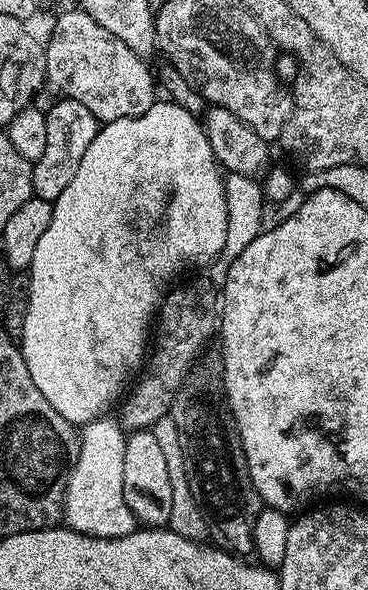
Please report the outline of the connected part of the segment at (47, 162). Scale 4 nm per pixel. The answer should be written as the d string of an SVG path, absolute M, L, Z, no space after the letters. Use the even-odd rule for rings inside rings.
M58 99L51 109L45 110L46 135L44 153L38 161L33 162L30 174L32 175L33 196L53 201L62 194L64 187L72 183L72 175L76 175L76 167L80 167L80 159L84 159L84 151L88 151L88 143L96 139L100 122L98 118L84 107L84 103L69 99Z

